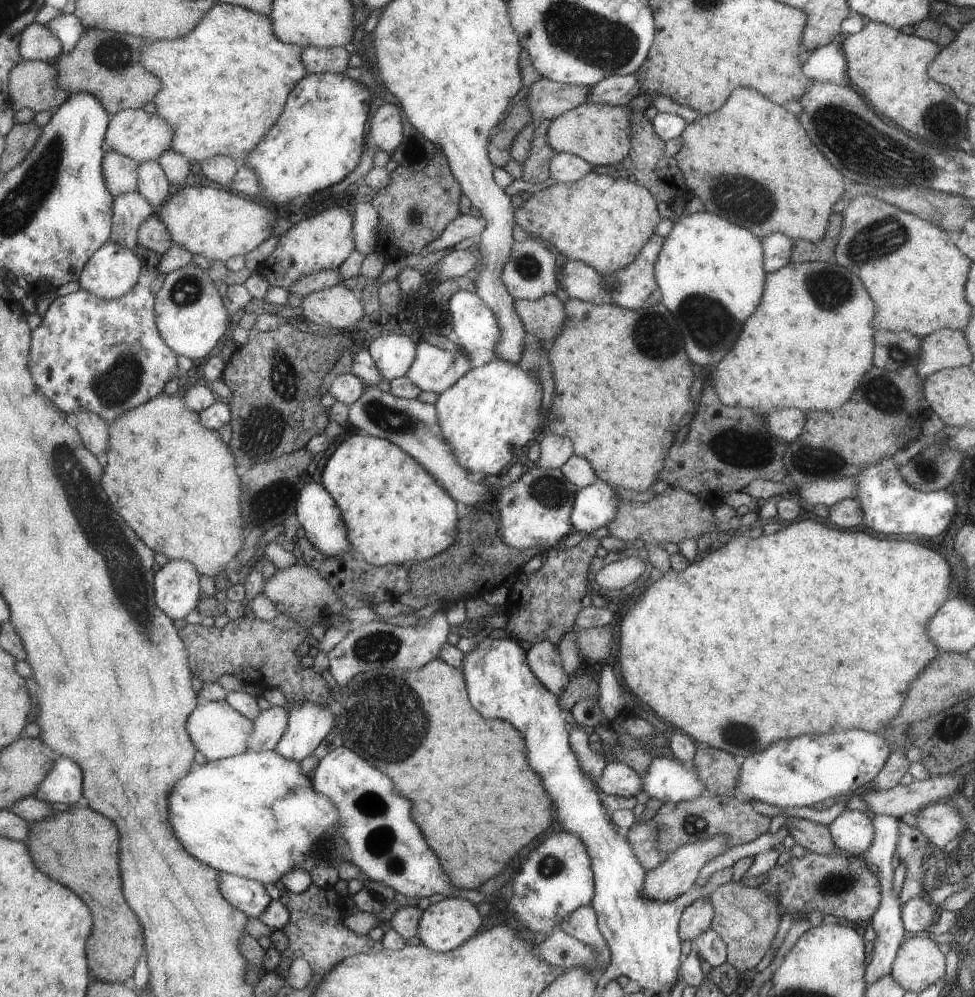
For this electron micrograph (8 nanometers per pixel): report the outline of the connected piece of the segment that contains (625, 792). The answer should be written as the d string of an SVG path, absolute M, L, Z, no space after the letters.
M608 763L599 778L599 788L605 795L634 797L642 788L642 777L623 763Z

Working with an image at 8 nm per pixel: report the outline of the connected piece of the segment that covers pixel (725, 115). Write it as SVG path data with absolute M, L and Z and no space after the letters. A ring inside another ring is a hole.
M748 87L735 88L730 98L732 100L724 103L718 111L687 123L680 136L683 148L674 158L686 177L687 187L693 196L700 198L706 211L747 228L761 239L778 232L787 234L794 241L818 242L829 225L832 206L846 190L842 172L820 154L798 118L786 108Z

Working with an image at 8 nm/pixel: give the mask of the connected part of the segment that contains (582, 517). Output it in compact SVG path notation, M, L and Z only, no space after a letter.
M598 478L596 482L579 489L571 512L571 523L585 533L598 530L615 519L620 501L616 490Z

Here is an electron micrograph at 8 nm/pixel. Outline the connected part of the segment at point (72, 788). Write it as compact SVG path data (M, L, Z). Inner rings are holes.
M61 756L41 784L36 796L49 803L78 805L85 797L85 772L73 758Z

